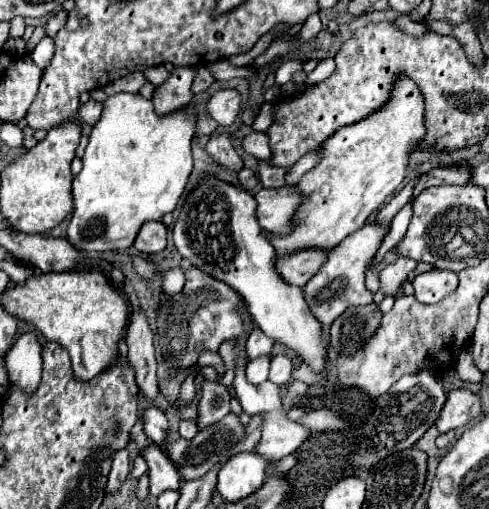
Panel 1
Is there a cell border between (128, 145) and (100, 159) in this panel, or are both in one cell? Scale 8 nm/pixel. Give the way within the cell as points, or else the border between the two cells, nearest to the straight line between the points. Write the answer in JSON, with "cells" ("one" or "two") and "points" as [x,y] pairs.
{"cells":"one","points":[[115,150]]}

